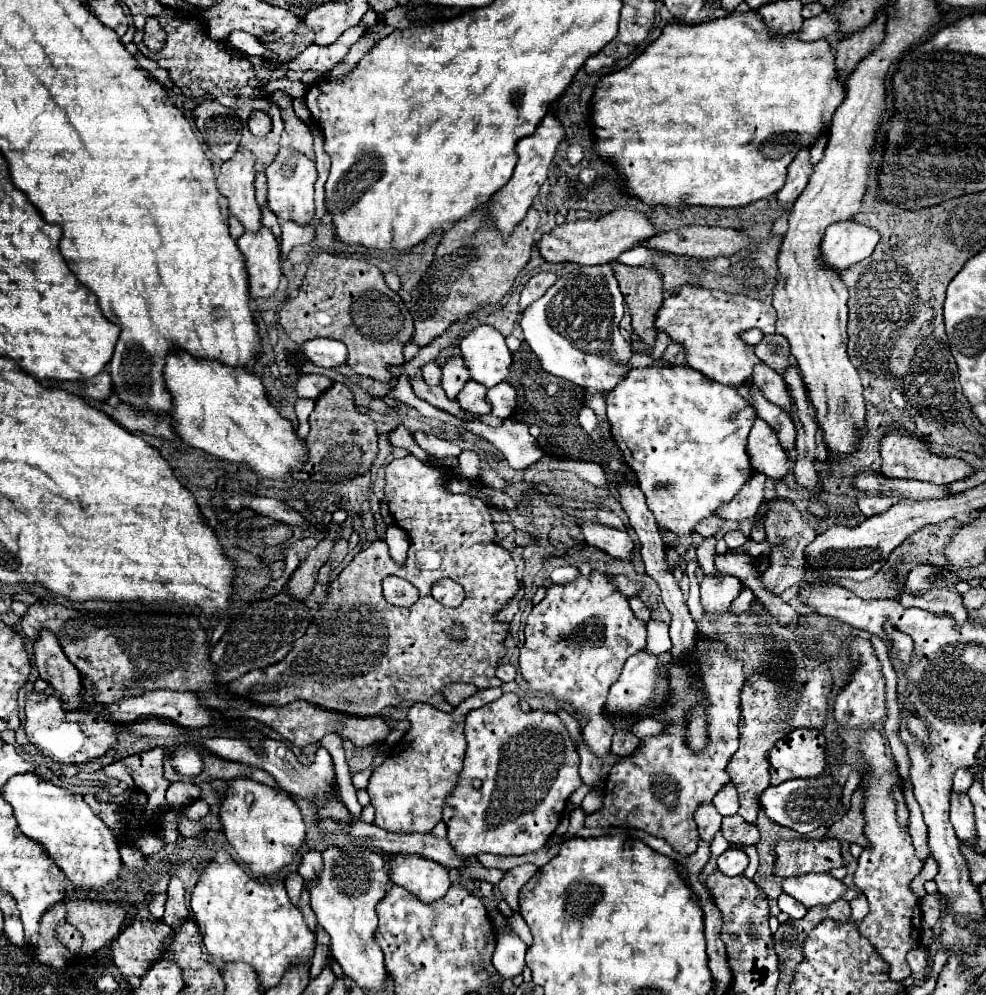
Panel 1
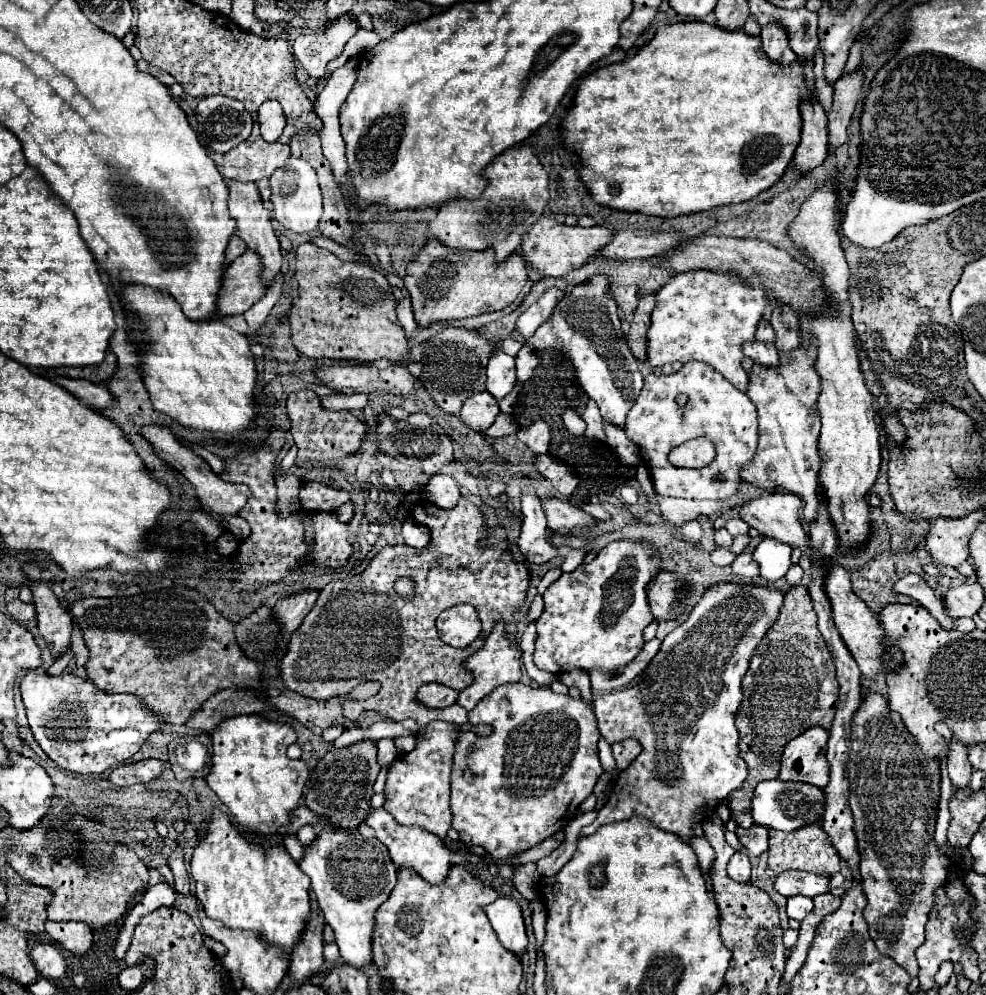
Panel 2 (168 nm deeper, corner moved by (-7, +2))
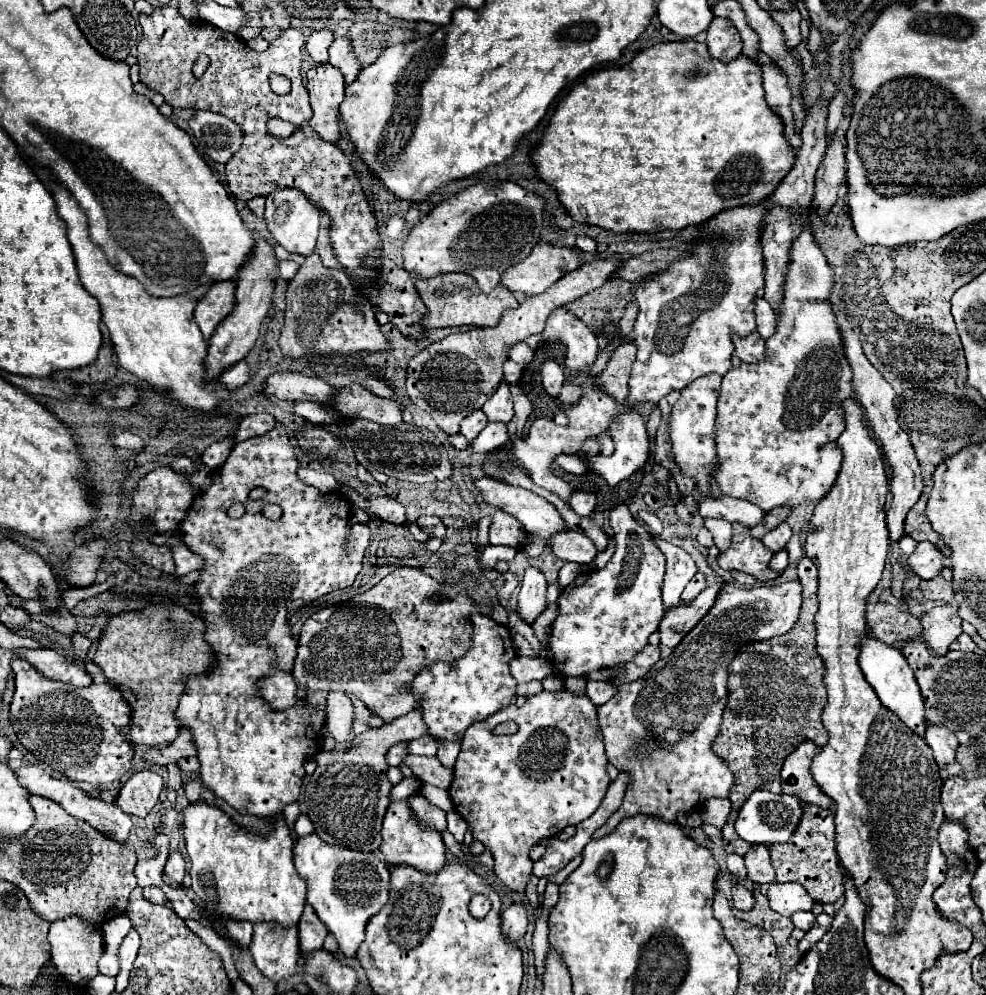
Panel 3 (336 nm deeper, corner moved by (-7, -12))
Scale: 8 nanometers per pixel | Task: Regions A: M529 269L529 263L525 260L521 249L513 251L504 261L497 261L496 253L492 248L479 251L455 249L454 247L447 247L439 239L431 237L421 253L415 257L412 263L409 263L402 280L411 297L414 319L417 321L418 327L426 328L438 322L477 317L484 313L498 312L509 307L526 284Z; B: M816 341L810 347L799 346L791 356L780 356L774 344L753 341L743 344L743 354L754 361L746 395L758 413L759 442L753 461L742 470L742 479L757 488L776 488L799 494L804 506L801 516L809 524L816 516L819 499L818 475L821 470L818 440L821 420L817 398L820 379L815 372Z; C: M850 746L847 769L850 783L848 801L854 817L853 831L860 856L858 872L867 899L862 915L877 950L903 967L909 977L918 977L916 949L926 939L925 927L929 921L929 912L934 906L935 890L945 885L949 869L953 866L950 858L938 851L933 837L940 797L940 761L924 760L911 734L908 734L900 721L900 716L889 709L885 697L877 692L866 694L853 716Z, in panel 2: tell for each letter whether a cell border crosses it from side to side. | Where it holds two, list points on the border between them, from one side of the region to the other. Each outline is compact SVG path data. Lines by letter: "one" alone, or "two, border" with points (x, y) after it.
A: one
B: two, border (780, 356), (775, 368), (768, 368), (757, 362), (754, 363)
C: one

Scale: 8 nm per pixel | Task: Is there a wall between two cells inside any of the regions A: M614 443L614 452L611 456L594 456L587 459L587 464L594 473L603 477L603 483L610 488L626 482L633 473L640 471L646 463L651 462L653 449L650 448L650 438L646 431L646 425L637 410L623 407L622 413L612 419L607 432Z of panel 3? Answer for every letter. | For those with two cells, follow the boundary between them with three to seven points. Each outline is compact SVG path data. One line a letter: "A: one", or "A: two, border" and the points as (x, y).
A: one

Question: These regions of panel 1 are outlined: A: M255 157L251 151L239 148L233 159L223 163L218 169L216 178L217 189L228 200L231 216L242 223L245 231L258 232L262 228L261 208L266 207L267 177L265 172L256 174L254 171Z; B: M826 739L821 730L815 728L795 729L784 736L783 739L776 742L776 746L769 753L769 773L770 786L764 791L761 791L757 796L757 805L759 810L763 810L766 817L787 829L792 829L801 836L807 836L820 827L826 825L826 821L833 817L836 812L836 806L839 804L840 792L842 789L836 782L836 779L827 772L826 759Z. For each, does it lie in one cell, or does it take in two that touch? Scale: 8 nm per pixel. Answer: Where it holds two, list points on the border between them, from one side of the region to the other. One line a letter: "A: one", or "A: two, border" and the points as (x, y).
A: two, border (257, 174), (253, 181), (254, 198), (261, 207)
B: two, border (827, 772), (816, 776), (792, 778), (778, 784), (771, 784)

